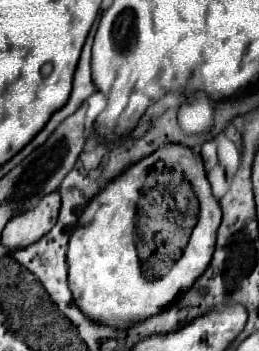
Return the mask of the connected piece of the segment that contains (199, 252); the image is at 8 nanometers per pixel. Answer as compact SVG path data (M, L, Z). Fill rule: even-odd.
M180 144L162 146L154 154L140 160L138 164L130 166L120 178L110 182L84 208L68 244L68 284L76 306L94 324L110 324L112 328L120 330L128 328L128 324L134 326L162 312L166 304L174 304L174 300L178 300L178 296L182 296L182 292L190 288L190 284L194 284L194 280L198 280L198 276L206 272L206 268L210 266L210 256L214 254L216 230L220 220L222 212L212 196L210 182L206 180L202 156ZM154 168L180 170L184 178L190 182L200 202L200 212L198 212L198 224L192 230L190 242L184 248L182 258L174 264L168 276L150 282L140 274L140 260L134 242L134 226L136 226L138 192L142 190L146 176Z

